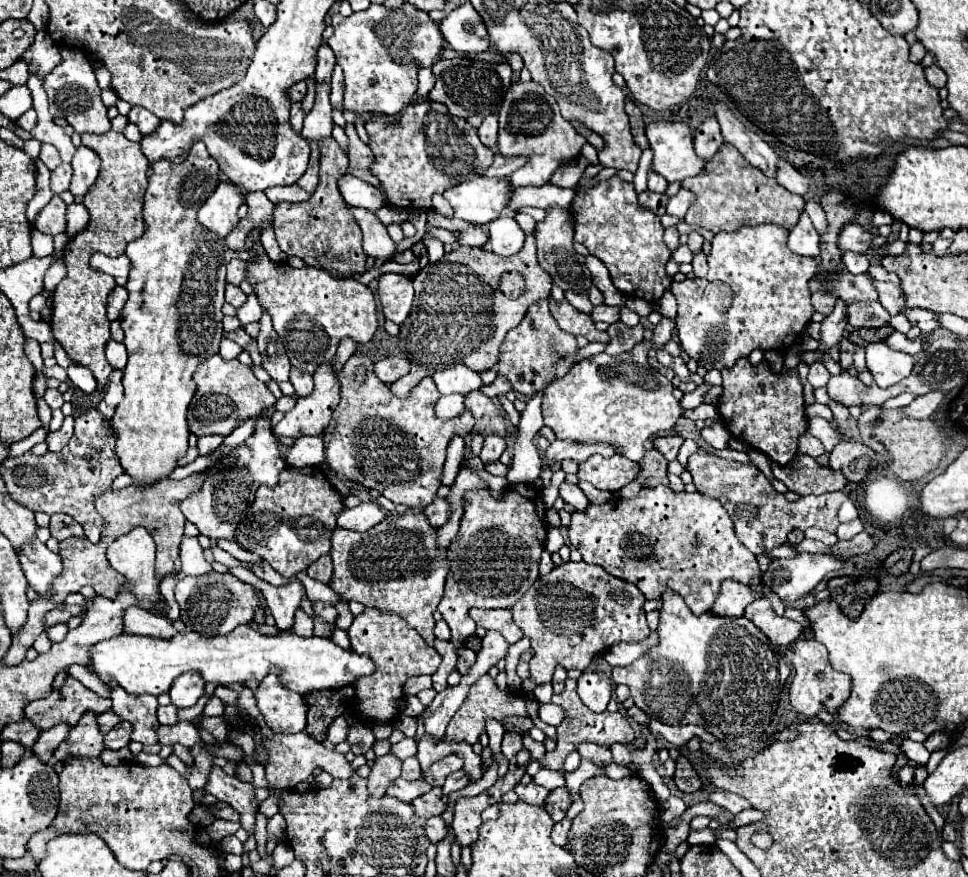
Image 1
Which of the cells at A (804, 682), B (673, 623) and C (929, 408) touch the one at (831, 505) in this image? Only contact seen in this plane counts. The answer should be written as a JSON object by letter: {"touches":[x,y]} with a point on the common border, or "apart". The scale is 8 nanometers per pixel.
{"A":"apart","B":"apart","C":"apart"}

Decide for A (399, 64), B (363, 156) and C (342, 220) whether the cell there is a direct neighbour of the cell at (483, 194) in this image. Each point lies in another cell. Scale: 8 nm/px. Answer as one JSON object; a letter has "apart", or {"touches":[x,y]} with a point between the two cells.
{"A":"apart","B":"apart","C":"apart"}

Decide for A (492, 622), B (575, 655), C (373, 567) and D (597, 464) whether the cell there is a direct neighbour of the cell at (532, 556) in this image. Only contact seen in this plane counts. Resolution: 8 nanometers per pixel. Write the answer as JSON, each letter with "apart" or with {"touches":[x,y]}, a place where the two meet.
{"A":{"touches":[477,607]},"B":{"touches":[527,590]},"C":{"touches":[445,579]},"D":"apart"}

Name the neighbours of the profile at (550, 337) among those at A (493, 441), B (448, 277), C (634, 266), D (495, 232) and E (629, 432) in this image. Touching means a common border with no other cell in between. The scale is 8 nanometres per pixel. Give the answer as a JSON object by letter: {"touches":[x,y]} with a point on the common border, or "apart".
{"A":"apart","B":{"touches":[535,301]},"C":"apart","D":"apart","E":{"touches":[565,373]}}

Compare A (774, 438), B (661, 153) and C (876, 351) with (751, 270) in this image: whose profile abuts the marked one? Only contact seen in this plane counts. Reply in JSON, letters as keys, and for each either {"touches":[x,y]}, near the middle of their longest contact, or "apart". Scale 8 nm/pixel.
{"A":{"touches":[735,363]},"B":"apart","C":"apart"}

